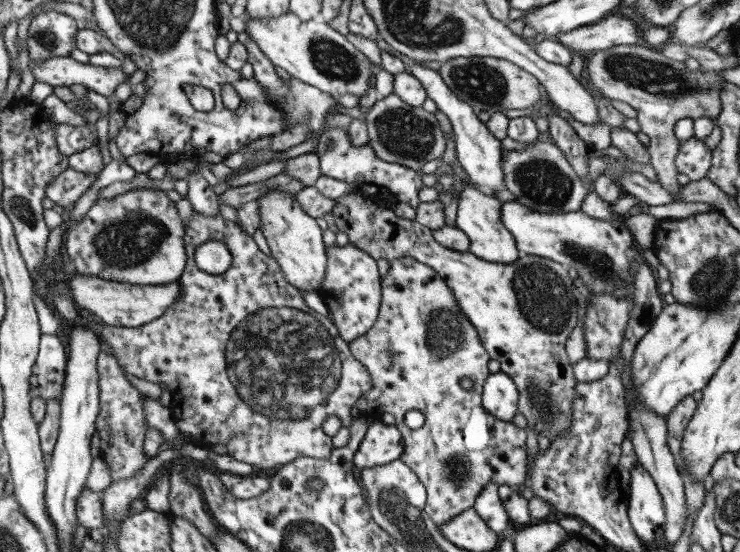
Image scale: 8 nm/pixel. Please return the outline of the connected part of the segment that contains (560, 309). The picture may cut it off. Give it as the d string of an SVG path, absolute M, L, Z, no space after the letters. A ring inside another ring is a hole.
M363 194L339 197L331 212L337 230L345 232L348 243L364 250L373 260L385 258L391 262L401 257L418 260L432 268L451 289L461 312L478 332L482 347L491 360L499 362L499 371L511 378L517 389L517 411L527 423L526 430L543 435L549 443L569 429L571 401L577 381L572 373L572 364L565 355L565 340L575 326L577 305L573 295L572 273L558 262L535 255L521 254L511 264L489 262L473 253L457 252L445 248L433 240L432 230L414 220L403 219L393 214L390 208L380 208L374 200Z

